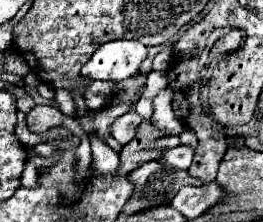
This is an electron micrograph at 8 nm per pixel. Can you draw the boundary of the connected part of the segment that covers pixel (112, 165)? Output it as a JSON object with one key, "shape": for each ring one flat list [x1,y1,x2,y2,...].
{"shape":[[87,134,89,142,91,142,91,168,99,174,111,174,117,170,119,166,119,154,113,152,101,138,97,138,95,134]]}

